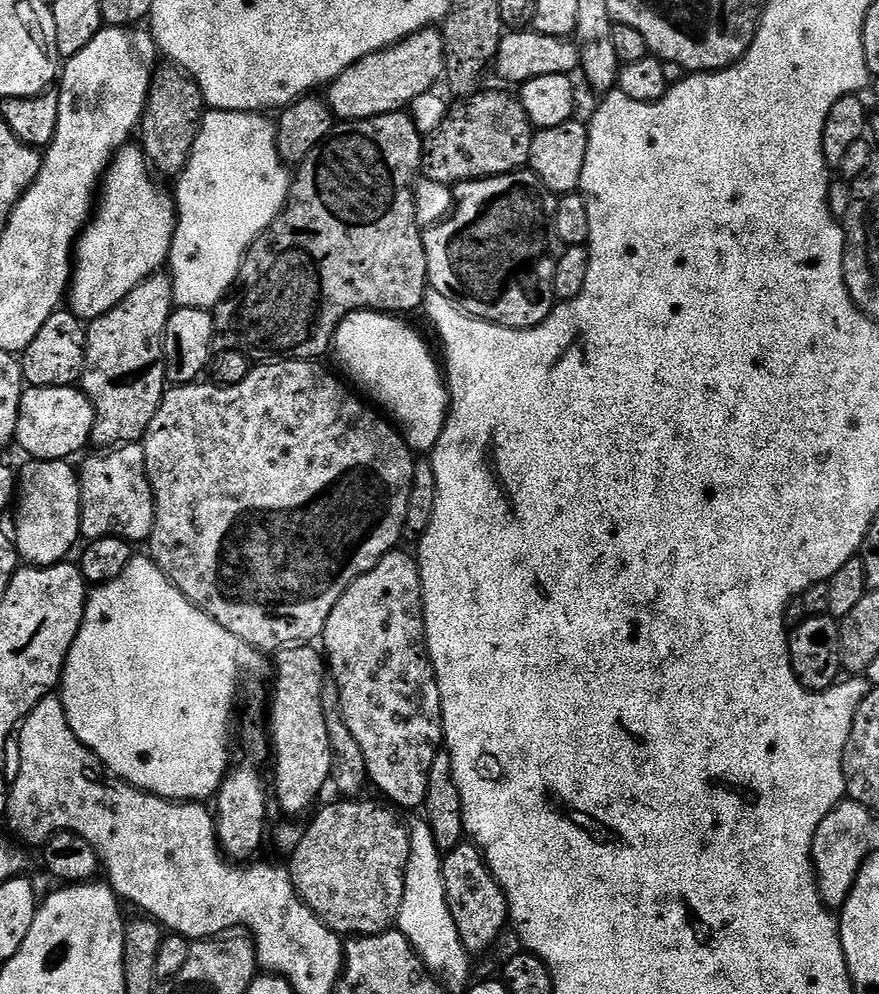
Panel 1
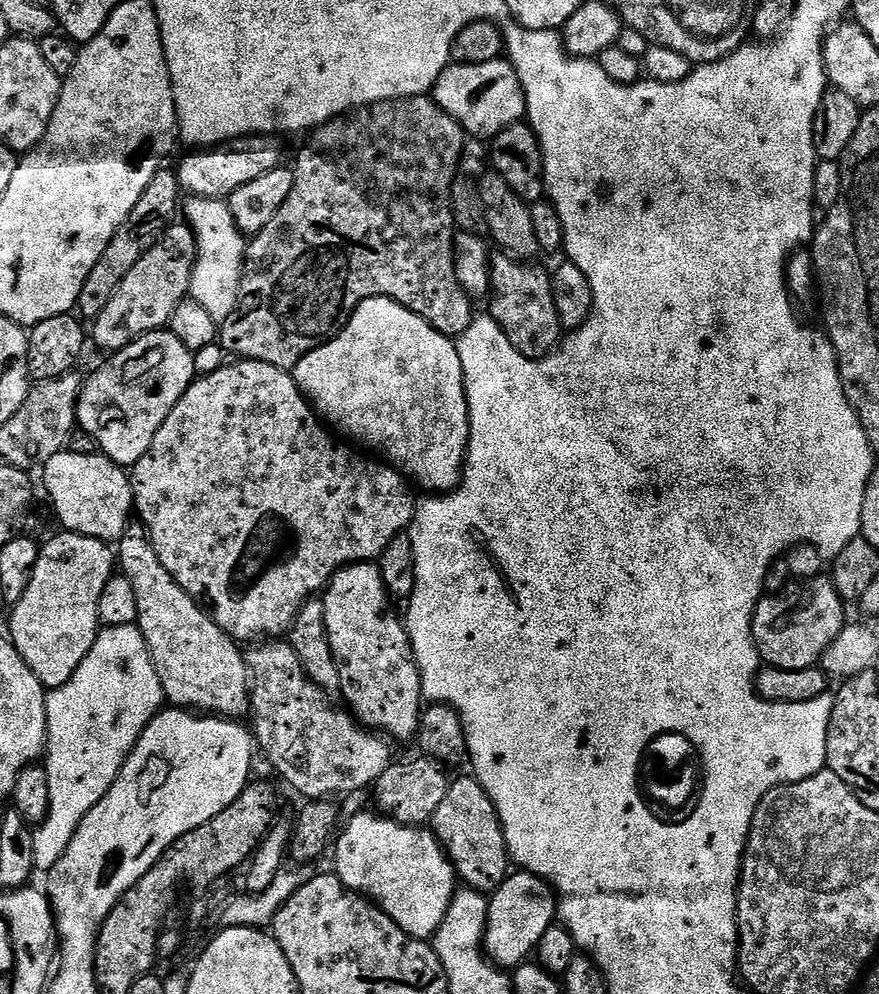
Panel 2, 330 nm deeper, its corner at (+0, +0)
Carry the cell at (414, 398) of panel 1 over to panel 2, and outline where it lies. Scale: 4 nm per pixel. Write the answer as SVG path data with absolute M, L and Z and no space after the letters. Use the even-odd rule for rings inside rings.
M375 296L369 300L363 300L354 310L346 327L337 336L319 344L314 350L310 350L310 354L306 354L306 358L302 358L302 362L298 362L295 368L291 369L291 374L309 404L333 429L341 428L345 432L345 434L343 433L345 437L353 436L353 438L348 438L353 441L361 440L362 443L369 444L372 448L381 448L384 451L383 459L393 468L403 472L409 481L415 482L417 480L425 488L425 493L452 492L460 485L460 477L464 475L464 461L468 455L468 439L470 438L470 418L468 417L468 399L464 389L462 362L458 358L455 343L449 337L442 335L434 326L427 324L421 316L414 314L406 306L402 306L385 296Z

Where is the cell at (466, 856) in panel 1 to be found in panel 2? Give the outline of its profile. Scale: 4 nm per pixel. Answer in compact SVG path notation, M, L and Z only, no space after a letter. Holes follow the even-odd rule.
M475 775L460 776L451 781L446 790L446 798L438 806L430 821L431 831L436 833L436 839L444 845L454 867L457 877L467 887L477 889L485 894L491 894L510 875L510 857L504 837L504 826L500 821L498 810L486 794L483 785L479 784Z

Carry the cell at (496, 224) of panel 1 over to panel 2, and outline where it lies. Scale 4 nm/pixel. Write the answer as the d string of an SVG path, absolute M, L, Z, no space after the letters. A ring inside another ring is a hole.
M508 254L493 255L490 315L498 322L498 326L502 326L506 338L510 338L518 351L524 356L539 358L556 351L562 339L562 329L558 310L554 306L549 269L531 268L532 266L531 263L521 262Z

